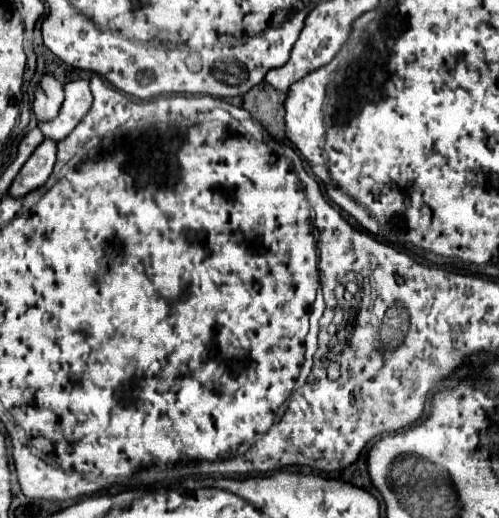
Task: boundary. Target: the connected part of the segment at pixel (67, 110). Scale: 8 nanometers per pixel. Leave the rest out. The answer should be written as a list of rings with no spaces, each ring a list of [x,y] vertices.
[[[88,80],[68,82],[64,90],[66,90],[66,98],[58,118],[54,118],[54,122],[42,122],[42,126],[38,126],[44,138],[50,138],[54,142],[64,140],[78,126],[78,122],[88,114],[92,106],[92,92]]]

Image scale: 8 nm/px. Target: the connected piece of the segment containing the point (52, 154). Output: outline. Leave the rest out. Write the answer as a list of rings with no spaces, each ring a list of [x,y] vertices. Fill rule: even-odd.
[[[44,140],[34,154],[30,156],[30,160],[22,166],[22,170],[18,172],[18,176],[14,178],[8,194],[12,198],[24,198],[26,194],[34,192],[36,188],[44,186],[48,176],[52,174],[56,162],[56,144],[50,140]]]

